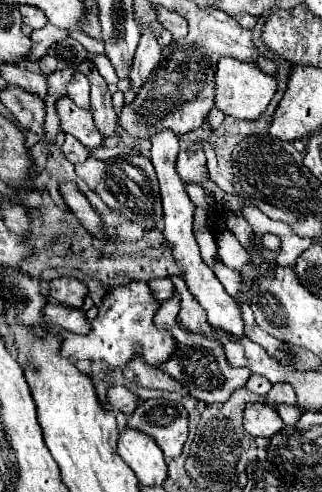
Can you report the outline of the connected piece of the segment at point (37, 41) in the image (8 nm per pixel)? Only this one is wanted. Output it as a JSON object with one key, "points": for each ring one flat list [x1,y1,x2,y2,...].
{"points":[[46,24,44,28,40,28,40,30,34,30,32,34,30,34,30,38,32,38,32,56,28,58,28,60,38,60,48,48,50,48,50,44,54,44,54,42,58,42,58,40,64,40,68,34,70,34,72,30,66,30,66,28,58,28,58,26,54,26,54,24]]}

